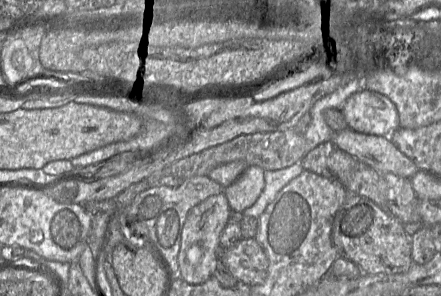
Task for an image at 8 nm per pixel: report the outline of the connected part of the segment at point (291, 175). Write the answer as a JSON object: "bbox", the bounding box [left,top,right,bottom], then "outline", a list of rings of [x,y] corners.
{"bbox":[243,163,303,218],"outline":[[[300,163],[275,171],[264,170],[264,189],[257,201],[243,212],[244,216],[259,218],[278,192],[303,171]]]}

